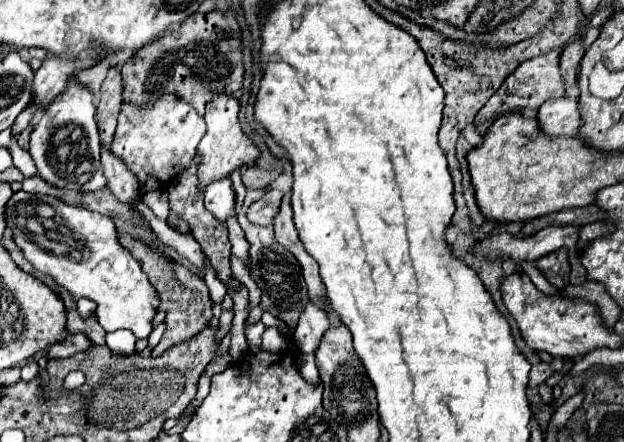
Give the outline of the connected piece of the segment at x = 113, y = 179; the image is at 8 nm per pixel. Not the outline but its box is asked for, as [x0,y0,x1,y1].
[101,149,147,225]

